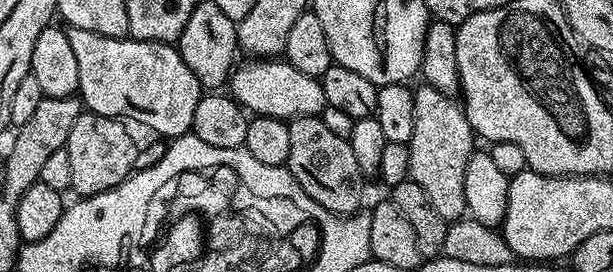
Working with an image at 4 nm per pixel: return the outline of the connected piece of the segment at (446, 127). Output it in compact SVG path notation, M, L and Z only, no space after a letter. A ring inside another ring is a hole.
M421 84L414 92L414 135L407 147L410 151L409 178L422 187L438 215L449 223L463 218L466 207L466 163L474 152L474 134L463 108L449 94Z

